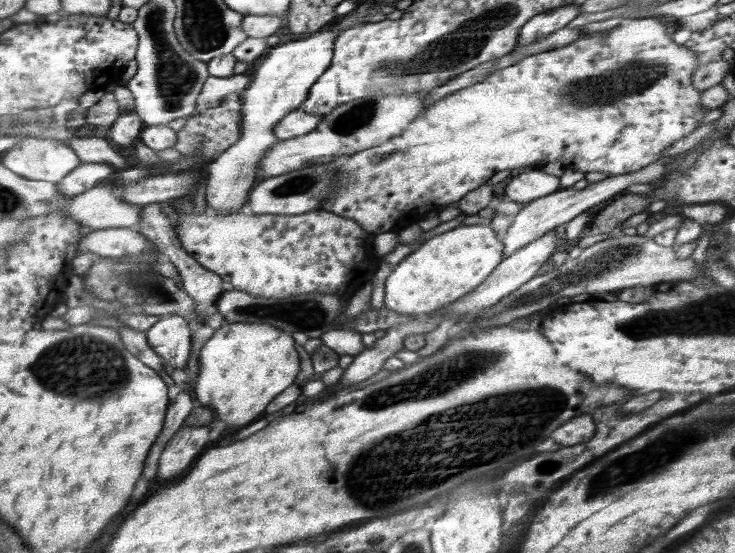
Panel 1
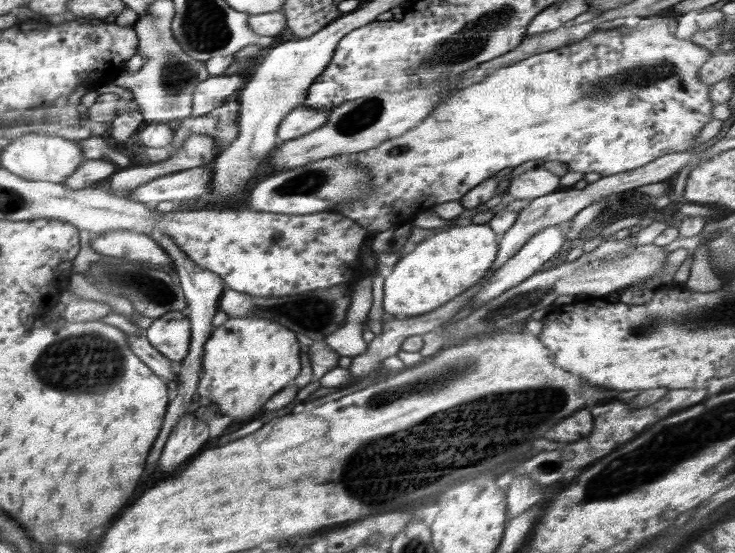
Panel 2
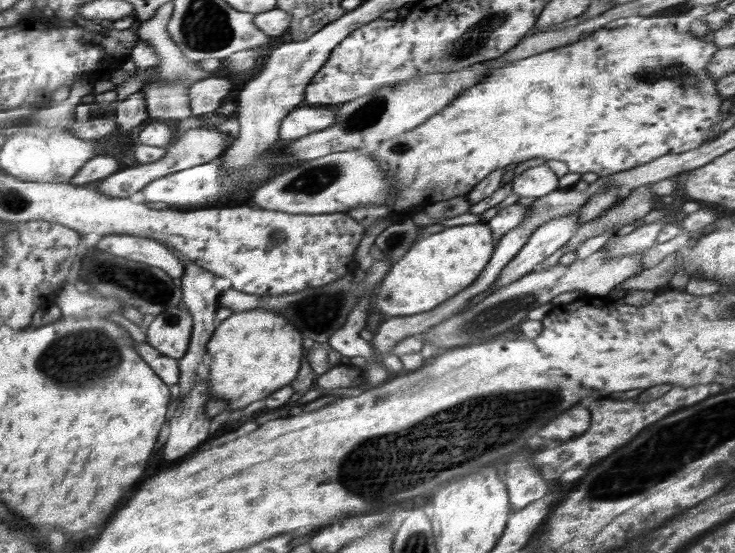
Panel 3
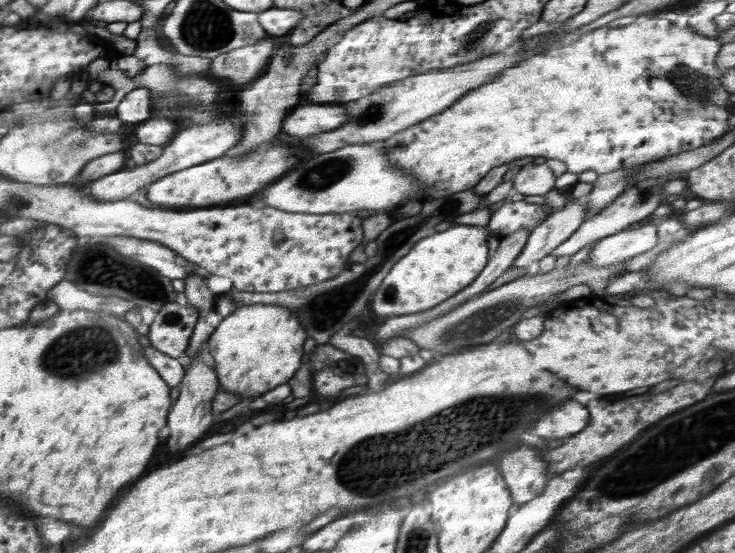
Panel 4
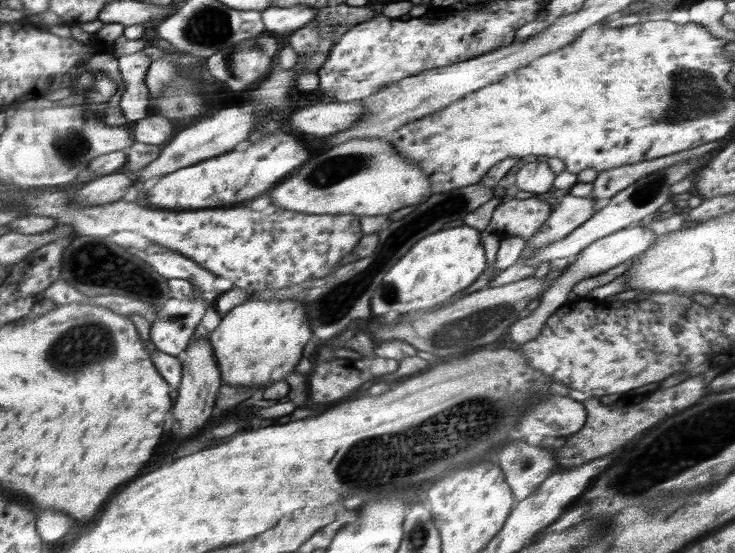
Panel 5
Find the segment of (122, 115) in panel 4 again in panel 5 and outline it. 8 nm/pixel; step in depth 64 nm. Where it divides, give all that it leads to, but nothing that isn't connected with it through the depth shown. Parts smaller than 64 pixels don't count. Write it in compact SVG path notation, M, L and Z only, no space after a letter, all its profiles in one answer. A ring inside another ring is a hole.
M144 51L124 54L115 59L122 82L126 84L120 95L119 107L127 123L136 122L149 114L149 90L146 76L153 60Z

